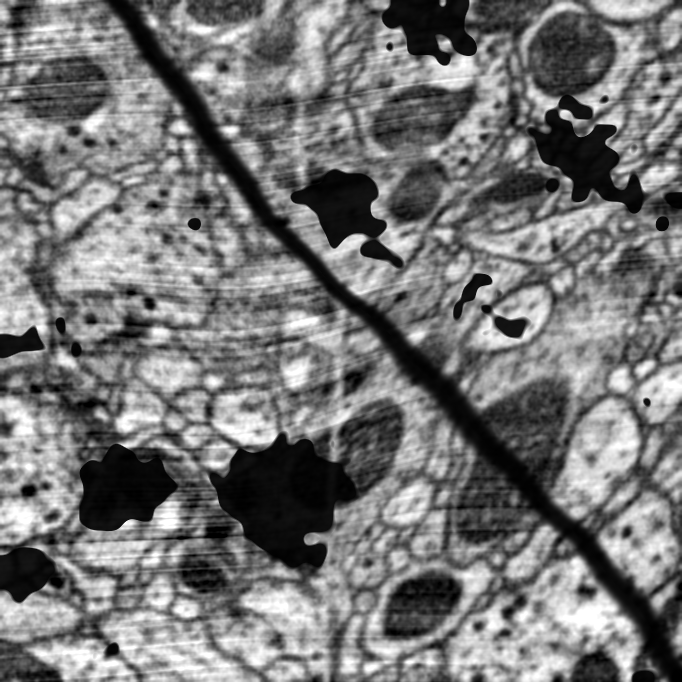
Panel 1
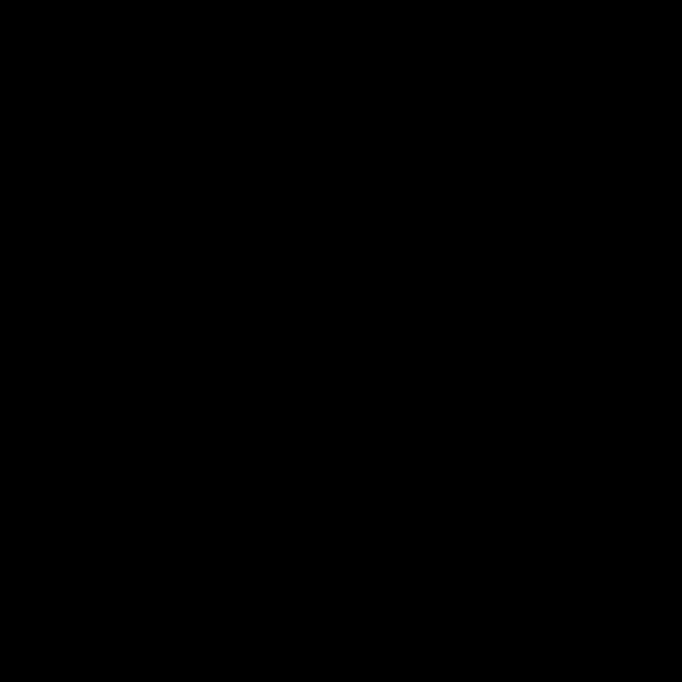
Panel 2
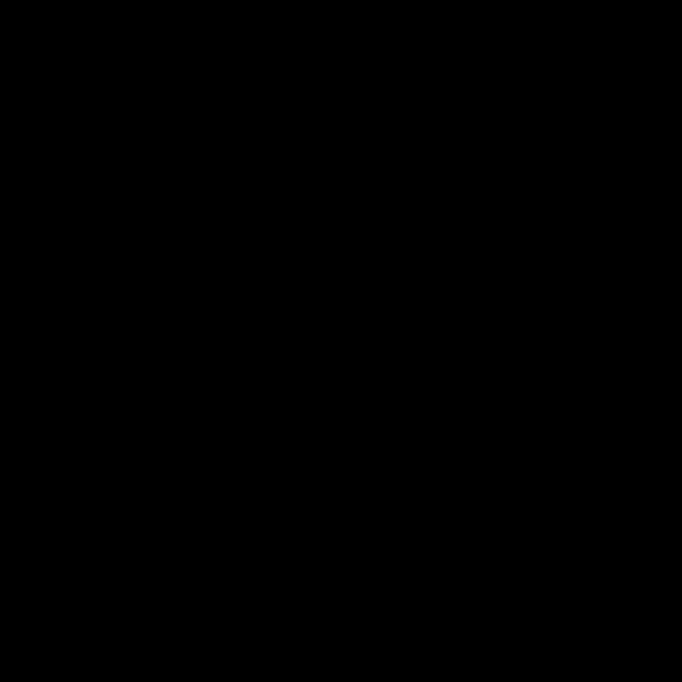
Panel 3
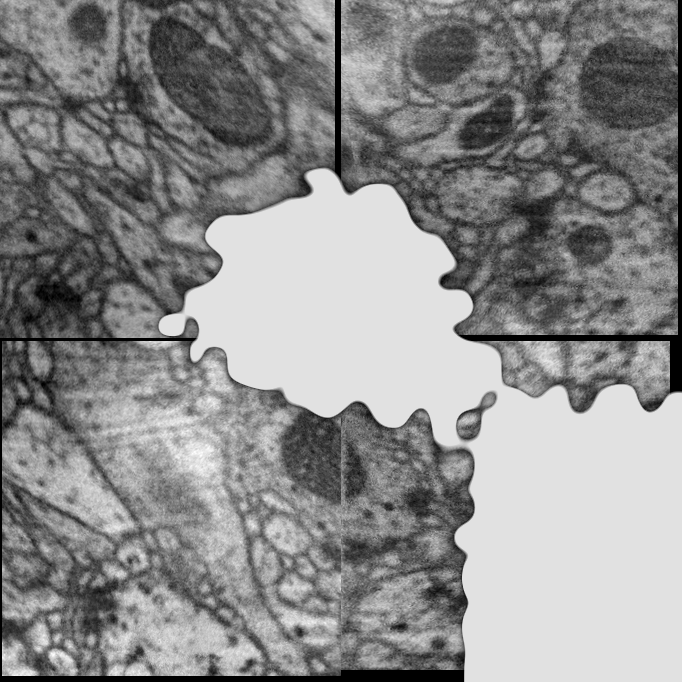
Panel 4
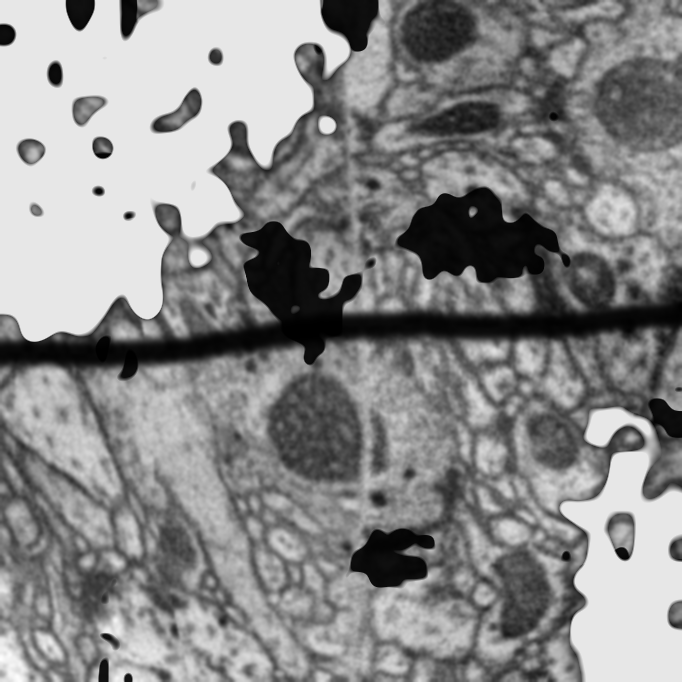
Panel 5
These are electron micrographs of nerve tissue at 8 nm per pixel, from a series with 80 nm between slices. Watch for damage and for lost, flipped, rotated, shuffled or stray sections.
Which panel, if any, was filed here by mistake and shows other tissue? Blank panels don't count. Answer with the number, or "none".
none

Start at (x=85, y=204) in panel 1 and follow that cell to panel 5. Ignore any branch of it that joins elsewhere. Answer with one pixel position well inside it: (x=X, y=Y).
(x=616, y=212)

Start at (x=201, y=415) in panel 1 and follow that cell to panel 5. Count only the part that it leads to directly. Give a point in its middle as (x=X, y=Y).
(x=533, y=354)

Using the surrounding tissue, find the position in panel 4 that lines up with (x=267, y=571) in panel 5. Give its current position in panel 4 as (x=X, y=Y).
(x=266, y=569)

